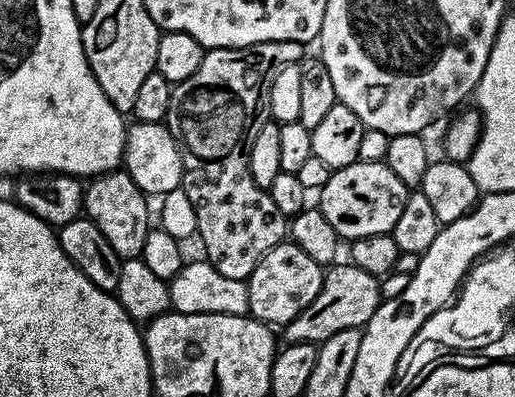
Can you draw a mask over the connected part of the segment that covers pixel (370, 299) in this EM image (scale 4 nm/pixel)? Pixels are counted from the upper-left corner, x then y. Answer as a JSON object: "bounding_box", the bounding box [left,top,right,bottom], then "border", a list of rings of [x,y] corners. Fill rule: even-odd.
{"bounding_box":[284,262,383,345],"border":[[[337,262],[325,272],[319,294],[315,294],[315,302],[303,310],[290,324],[284,325],[285,344],[320,345],[331,334],[339,334],[339,330],[352,328],[364,329],[365,324],[375,314],[375,310],[383,299],[378,277],[367,274],[367,270],[359,270],[351,262]]]}

